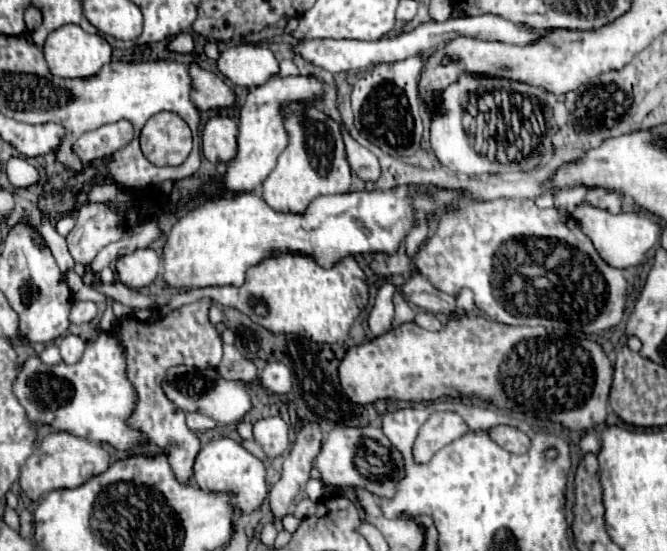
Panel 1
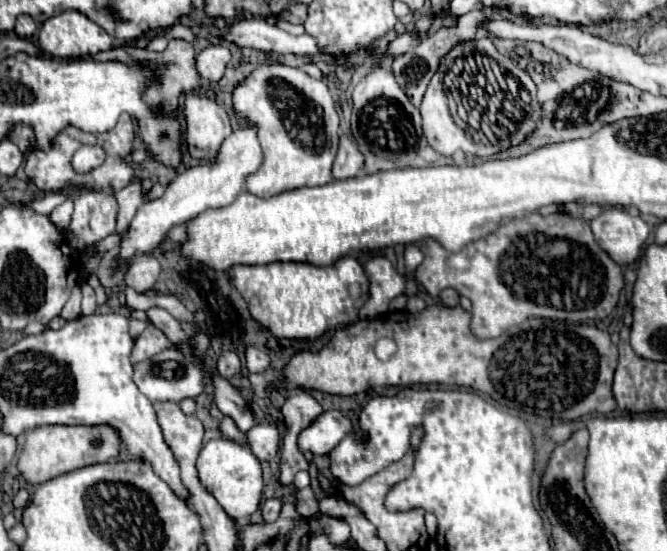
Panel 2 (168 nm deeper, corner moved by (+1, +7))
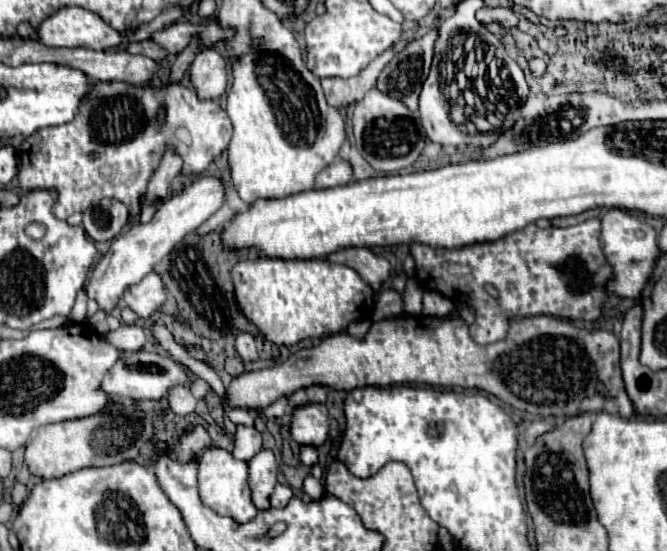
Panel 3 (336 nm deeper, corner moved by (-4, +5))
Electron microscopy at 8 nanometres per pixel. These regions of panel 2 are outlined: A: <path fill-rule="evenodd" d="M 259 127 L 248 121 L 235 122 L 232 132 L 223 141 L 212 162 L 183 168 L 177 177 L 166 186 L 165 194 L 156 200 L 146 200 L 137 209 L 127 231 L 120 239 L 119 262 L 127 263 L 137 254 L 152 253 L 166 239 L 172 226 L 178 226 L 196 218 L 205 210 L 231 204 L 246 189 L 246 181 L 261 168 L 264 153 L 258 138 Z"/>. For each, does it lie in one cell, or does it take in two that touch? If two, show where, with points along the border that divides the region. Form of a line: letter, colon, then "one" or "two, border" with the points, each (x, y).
A: one

